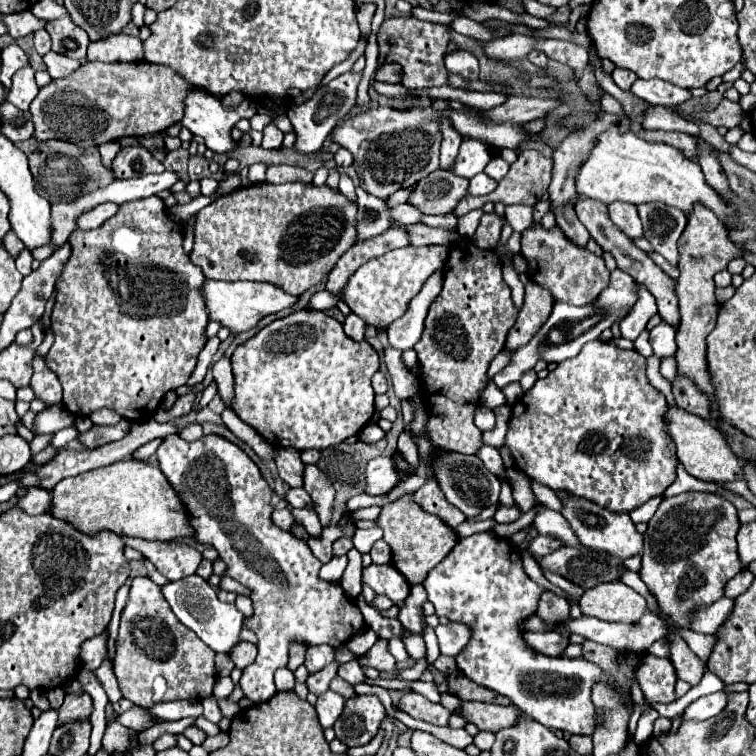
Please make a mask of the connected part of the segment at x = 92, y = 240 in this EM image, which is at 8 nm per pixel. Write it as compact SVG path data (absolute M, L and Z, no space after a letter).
M150 196L150 198L122 204L120 210L110 220L106 220L102 226L96 228L96 232L72 232L70 244L74 248L74 254L70 256L70 260L68 260L68 264L66 264L62 276L58 278L58 284L56 284L58 296L56 296L52 316L50 316L56 340L46 356L46 362L58 374L58 380L62 382L62 388L64 388L64 406L74 416L90 416L92 412L96 412L100 408L110 408L110 410L116 410L126 420L148 420L156 414L158 406L162 404L164 394L170 388L178 388L178 386L186 384L186 380L190 378L190 374L196 366L196 358L206 344L204 330L208 324L208 316L206 316L206 306L202 304L202 294L198 292L198 288L202 286L204 274L184 254L182 240L184 240L182 226L168 218L166 204L158 196Z

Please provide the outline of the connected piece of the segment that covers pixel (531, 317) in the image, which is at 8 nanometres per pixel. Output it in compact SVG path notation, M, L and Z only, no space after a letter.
M530 282L526 284L526 296L524 306L518 314L516 324L508 332L508 344L504 350L512 356L518 348L526 346L540 330L540 326L546 322L546 316L550 316L550 308L554 306L554 298L550 292L546 292L542 286Z

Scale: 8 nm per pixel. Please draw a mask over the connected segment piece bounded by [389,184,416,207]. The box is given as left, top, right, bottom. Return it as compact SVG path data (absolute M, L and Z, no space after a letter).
M416 184L408 188L402 188L392 194L389 200L390 207L396 207L403 203L406 203L410 193L415 188L415 186Z

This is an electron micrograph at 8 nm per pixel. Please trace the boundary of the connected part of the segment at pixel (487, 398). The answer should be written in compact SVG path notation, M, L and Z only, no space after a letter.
M490 382L486 386L486 390L480 394L480 404L488 406L488 408L496 408L496 406L502 406L506 402L502 390L498 390L498 386L494 382Z

